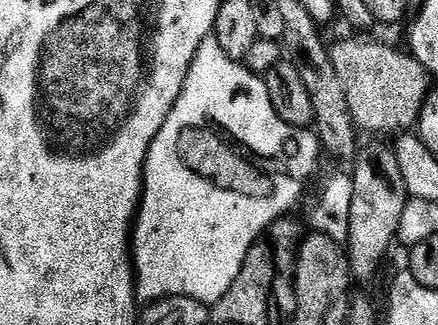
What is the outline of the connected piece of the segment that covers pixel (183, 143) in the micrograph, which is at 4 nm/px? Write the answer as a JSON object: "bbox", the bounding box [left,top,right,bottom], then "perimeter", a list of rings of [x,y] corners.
{"bbox":[133,38,321,305],"perimeter":[[[209,38],[201,45],[201,49],[193,57],[189,73],[185,77],[185,85],[181,89],[181,93],[177,97],[177,101],[173,105],[173,109],[169,113],[169,117],[165,121],[165,125],[161,125],[161,133],[157,133],[157,137],[153,141],[153,145],[147,154],[147,164],[143,167],[143,197],[139,200],[139,214],[136,215],[133,224],[133,262],[135,265],[135,294],[144,304],[150,305],[157,302],[158,299],[168,299],[169,297],[177,297],[184,295],[185,297],[193,297],[197,301],[213,305],[217,301],[221,301],[221,297],[225,297],[225,293],[229,293],[229,285],[233,285],[233,281],[237,281],[237,273],[241,273],[241,265],[245,265],[245,257],[249,253],[249,249],[253,244],[263,236],[263,232],[276,223],[278,219],[284,218],[295,207],[295,202],[303,195],[303,186],[307,183],[307,178],[315,171],[315,166],[319,163],[319,155],[321,156],[321,146],[319,138],[314,130],[304,129],[302,127],[294,127],[285,121],[281,121],[281,117],[277,117],[277,109],[273,109],[273,101],[269,101],[269,89],[267,88],[267,80],[262,75],[254,75],[248,68],[239,61],[230,59],[221,49],[221,45],[217,45],[215,38]]]}

